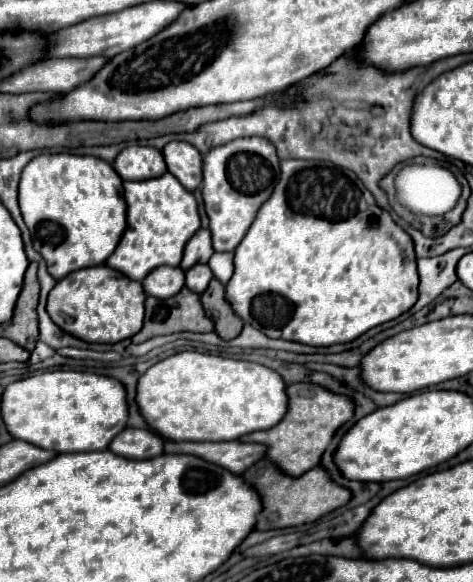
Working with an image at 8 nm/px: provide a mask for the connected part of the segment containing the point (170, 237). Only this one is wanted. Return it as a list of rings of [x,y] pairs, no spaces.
[[[169,172],[151,180],[123,182],[123,188],[127,202],[127,230],[105,264],[131,280],[143,280],[157,266],[179,266],[185,244],[201,226],[195,196]]]

